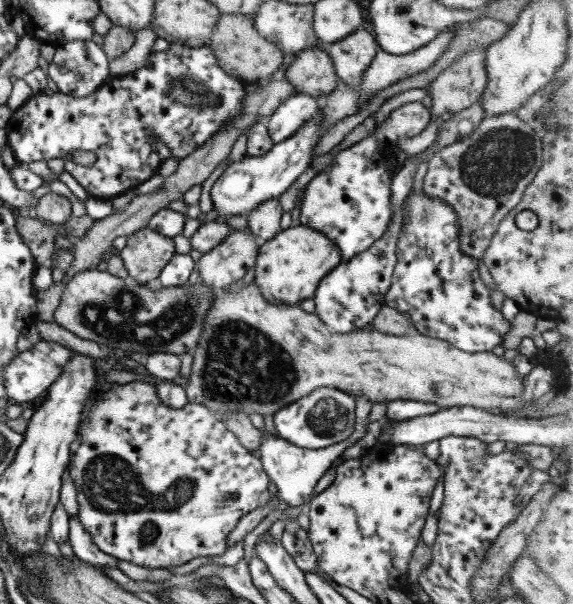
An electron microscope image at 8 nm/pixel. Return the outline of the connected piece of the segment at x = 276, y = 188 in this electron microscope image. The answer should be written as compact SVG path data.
M318 105L318 112L306 120L292 136L284 141L273 143L270 150L262 156L244 155L238 161L230 162L220 176L214 181L209 190L212 209L216 212L216 221L223 222L227 215L246 215L254 207L270 198L278 197L288 189L288 186L310 166L312 149L322 137L320 125L324 125L322 106Z

